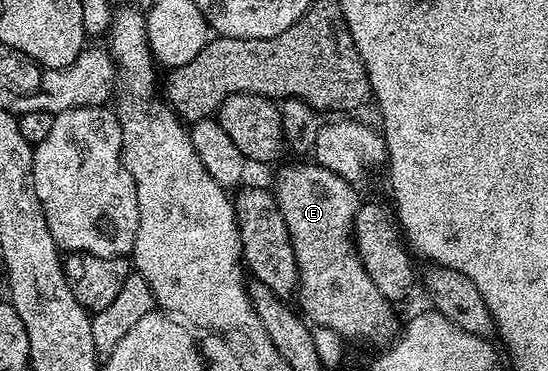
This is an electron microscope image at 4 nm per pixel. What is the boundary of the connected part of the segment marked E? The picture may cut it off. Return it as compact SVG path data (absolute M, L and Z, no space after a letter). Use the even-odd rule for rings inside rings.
M309 162L281 169L273 191L297 260L298 311L312 325L335 330L347 342L390 341L396 335L392 301L377 290L355 249L355 215L361 203L356 185L323 165Z

